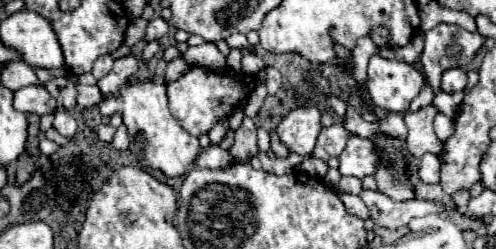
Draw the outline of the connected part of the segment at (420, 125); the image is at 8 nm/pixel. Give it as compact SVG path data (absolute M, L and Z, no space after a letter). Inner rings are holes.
M433 105L423 107L415 113L405 113L405 123L409 129L407 135L407 151L413 157L421 157L423 153L439 155L443 151L443 143L437 139L433 131L433 119L437 115L437 109Z

